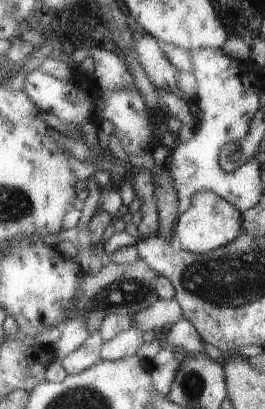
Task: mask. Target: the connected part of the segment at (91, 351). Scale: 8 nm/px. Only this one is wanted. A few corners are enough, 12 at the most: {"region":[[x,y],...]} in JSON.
{"region":[[98,331],[88,334],[61,359],[65,373],[75,374],[101,359]]}

